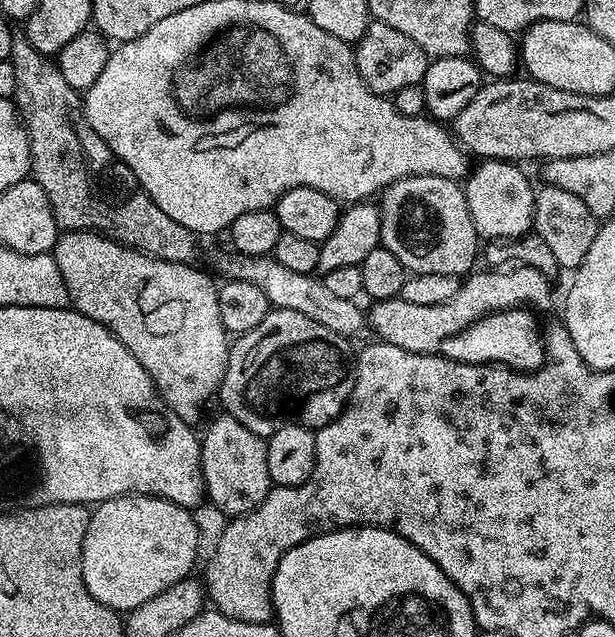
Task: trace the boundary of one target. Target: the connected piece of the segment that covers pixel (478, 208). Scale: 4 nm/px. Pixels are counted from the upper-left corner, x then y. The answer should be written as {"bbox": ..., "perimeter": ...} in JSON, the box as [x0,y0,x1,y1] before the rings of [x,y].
{"bbox":[462,158,536,240],"perimeter":[[[490,158],[469,173],[462,189],[477,235],[484,240],[511,240],[522,238],[533,229],[532,217],[536,203],[536,190],[532,182],[515,162]]]}

